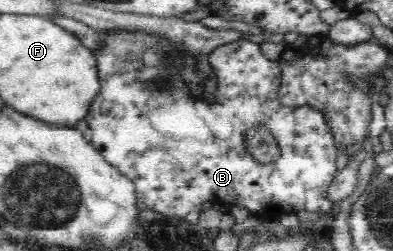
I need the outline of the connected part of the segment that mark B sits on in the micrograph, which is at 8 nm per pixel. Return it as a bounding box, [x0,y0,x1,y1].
[85,30,338,221]

